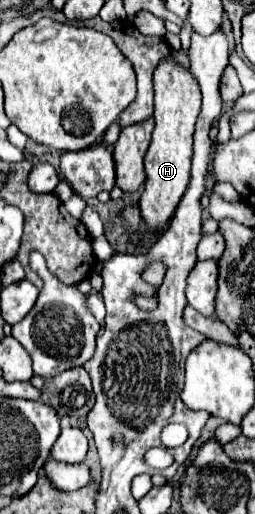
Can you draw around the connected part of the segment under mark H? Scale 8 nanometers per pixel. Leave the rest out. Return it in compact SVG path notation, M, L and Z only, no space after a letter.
M176 50L164 56L154 72L154 132L152 142L144 158L146 166L146 188L140 196L140 214L144 222L158 230L166 226L168 218L176 210L190 182L190 156L192 156L192 134L196 116L200 112L200 88L190 68L182 68L176 62Z

